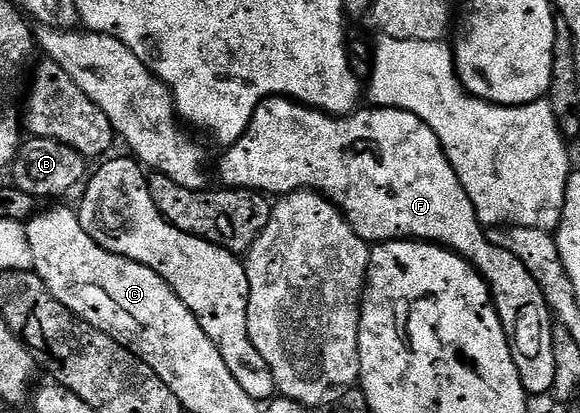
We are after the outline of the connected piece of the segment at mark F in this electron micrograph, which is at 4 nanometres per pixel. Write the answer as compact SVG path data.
M270 96L264 102L260 102L256 114L252 114L250 131L245 132L236 143L229 145L223 151L226 153L223 154L222 161L218 164L218 176L222 179L221 183L228 188L251 188L252 191L263 194L271 194L270 192L285 194L303 190L318 192L332 201L345 214L346 221L352 226L352 230L356 230L356 234L360 234L360 238L364 238L371 245L384 244L388 240L425 240L441 244L442 247L455 252L457 256L464 257L480 273L482 279L486 281L486 285L490 287L490 295L494 297L494 309L498 311L498 317L504 326L504 334L510 343L512 358L516 362L516 370L520 374L520 382L524 386L524 390L529 395L553 393L556 382L556 354L552 350L555 321L552 319L550 307L536 282L536 278L532 278L532 274L528 274L524 262L520 262L520 258L516 258L516 254L508 254L508 250L500 250L500 246L491 242L487 229L479 220L476 210L472 206L472 198L466 193L464 186L460 186L460 178L456 178L456 170L452 170L436 134L432 134L432 126L428 126L423 120L416 118L416 114L408 114L408 110L375 108L373 106L364 108L351 112L349 116L330 116L326 112L319 112L316 108L308 108L305 104L298 103L297 100L291 100L285 96Z

